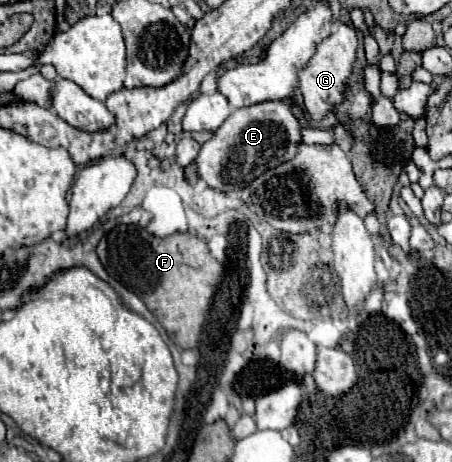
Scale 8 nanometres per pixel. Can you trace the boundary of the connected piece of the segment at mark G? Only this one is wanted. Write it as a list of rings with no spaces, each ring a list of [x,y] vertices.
[[[338,24],[316,50],[314,58],[308,62],[308,66],[300,72],[300,92],[304,96],[304,106],[314,122],[320,122],[330,110],[334,110],[338,104],[344,102],[344,94],[352,76],[354,60],[356,60],[356,32],[352,26]]]

